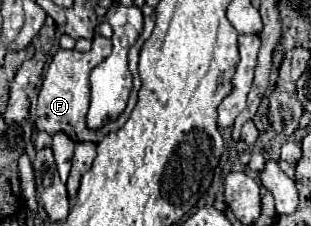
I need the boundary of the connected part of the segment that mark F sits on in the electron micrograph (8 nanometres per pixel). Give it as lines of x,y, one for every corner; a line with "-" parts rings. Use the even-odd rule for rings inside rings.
145,16
145,26
143,26
143,32
141,36
137,38
137,42
131,46
129,50
129,70
133,74
133,90
131,90
131,96
129,96
129,102
127,102
127,108
123,110
123,114
119,114
117,120
111,120
107,122
107,126
101,126
99,130
89,130
87,128
87,108
89,108
89,72
103,60
111,54
111,40
109,38
103,38
103,36
95,36
93,38
93,46
89,52
77,52
77,50
57,50
49,68
47,68
47,74
45,74
45,80
43,80
43,86
41,86
41,92
39,92
39,102
37,102
37,120
35,120
35,128
37,130
45,130
49,134
55,134
55,132
65,132
71,140
77,140
77,142
83,142
83,140
89,140
89,142
99,142
107,132
113,132
113,130
119,130
125,120
129,118
135,102
137,102
137,92
141,88
141,80
139,80
139,74
137,74
137,60
139,60
139,50
143,46
143,42
151,36
151,30
155,26
155,16

